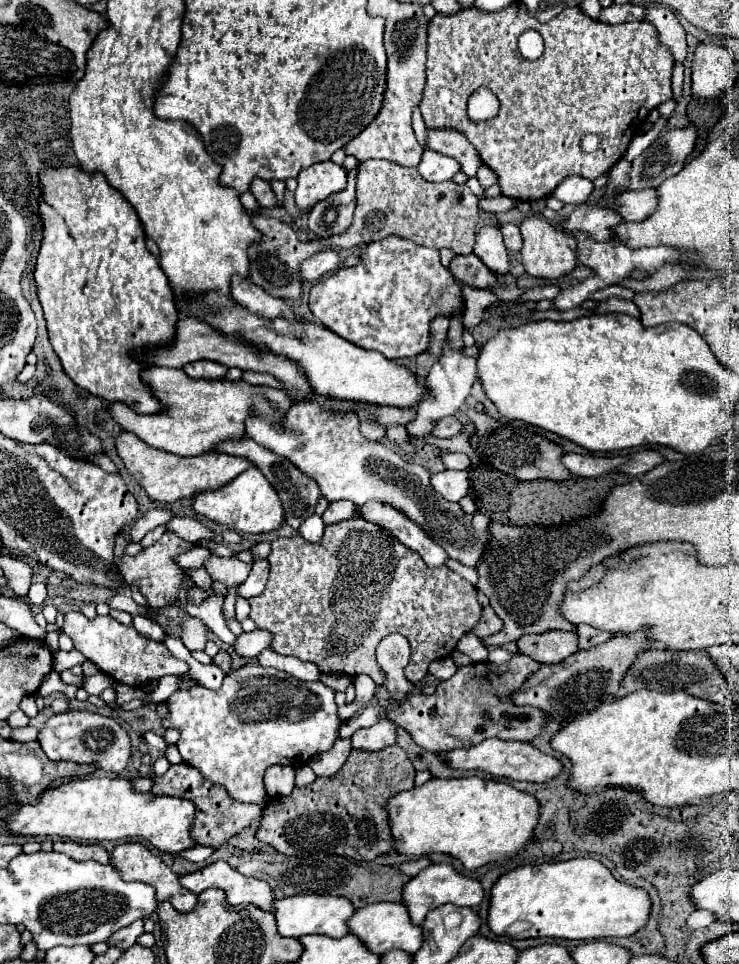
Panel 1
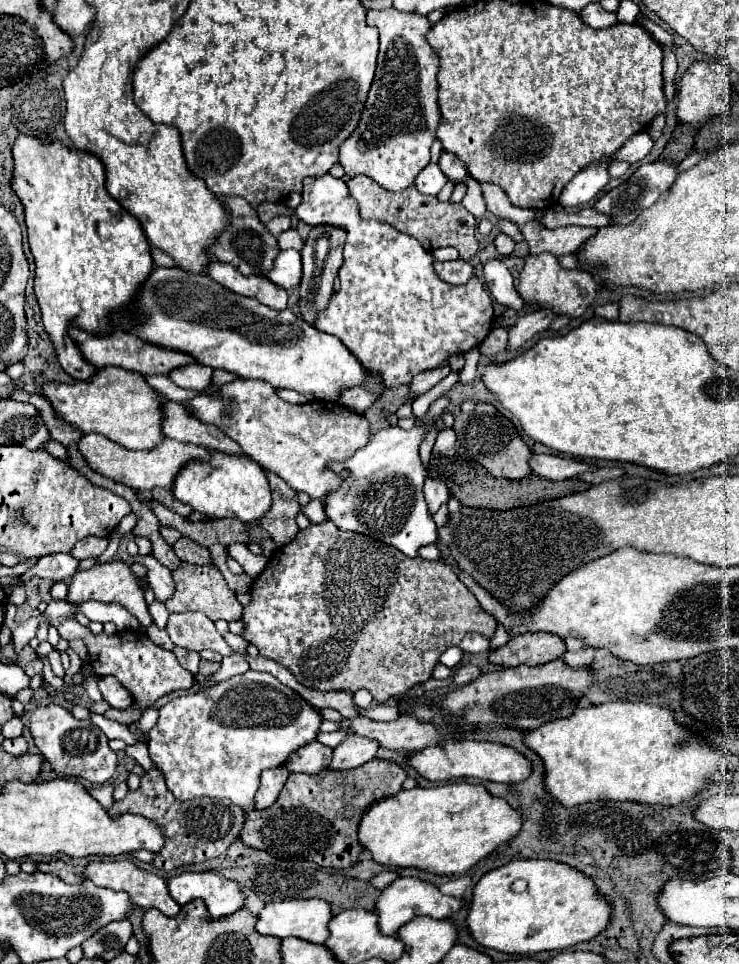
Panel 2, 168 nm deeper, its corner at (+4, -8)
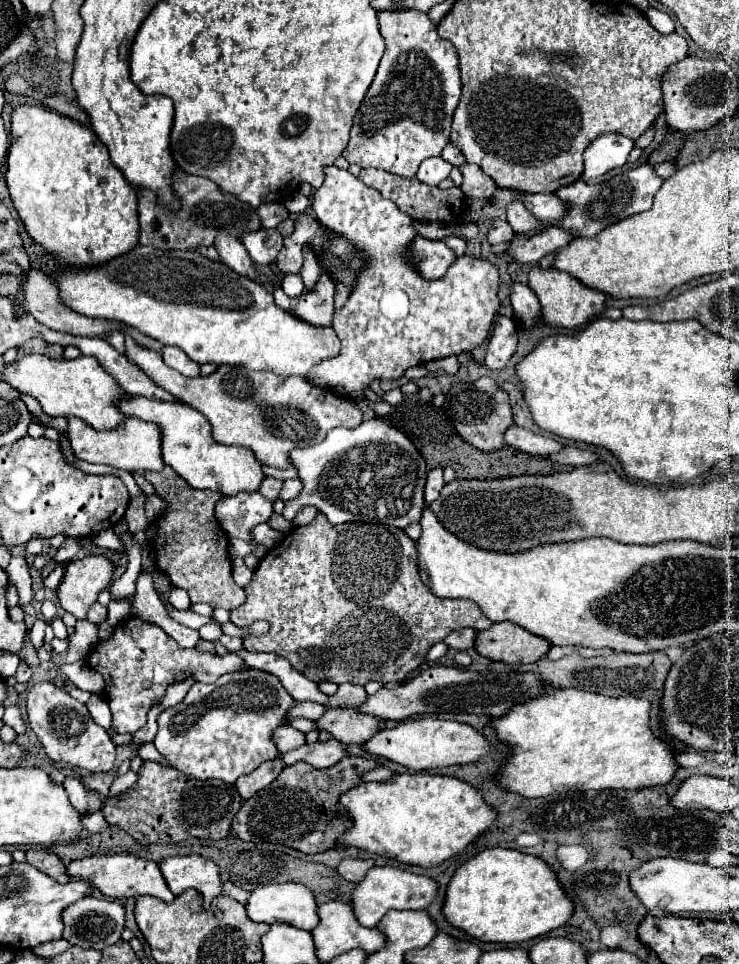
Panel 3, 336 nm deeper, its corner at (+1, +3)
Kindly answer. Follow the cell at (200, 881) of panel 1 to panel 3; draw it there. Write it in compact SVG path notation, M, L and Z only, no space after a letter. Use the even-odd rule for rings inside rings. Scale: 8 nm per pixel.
M199 855L167 857L159 861L159 867L173 895L181 895L185 889L197 889L203 895L205 907L209 907L223 893L219 867L211 859Z

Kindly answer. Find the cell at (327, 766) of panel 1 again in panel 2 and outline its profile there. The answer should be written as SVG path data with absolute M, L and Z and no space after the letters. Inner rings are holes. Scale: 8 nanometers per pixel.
M310 742L304 748L294 750L288 760L286 760L286 768L288 772L320 772L326 770L328 766L328 756L332 756L332 748L322 746L320 742Z

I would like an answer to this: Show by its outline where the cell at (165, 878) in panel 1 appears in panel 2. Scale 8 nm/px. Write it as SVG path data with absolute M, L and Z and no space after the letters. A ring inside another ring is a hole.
M120 860L120 862L90 862L90 864L84 868L82 876L84 876L86 880L92 880L96 886L112 888L112 890L116 890L116 892L126 892L126 894L130 896L130 902L132 902L134 906L144 908L144 910L156 908L156 910L160 910L160 912L166 914L166 916L176 916L176 914L180 912L180 906L178 906L178 904L172 900L172 896L168 894L166 882L164 882L160 876L152 874L152 872L140 870L140 868L138 868L134 862L130 862L130 860Z

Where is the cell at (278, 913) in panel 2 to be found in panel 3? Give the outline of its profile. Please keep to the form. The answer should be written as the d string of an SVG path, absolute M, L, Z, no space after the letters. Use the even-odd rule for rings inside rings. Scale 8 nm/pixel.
M275 883L275 885L263 885L255 889L247 903L247 913L251 921L263 921L269 925L287 923L287 925L307 929L307 931L313 931L315 925L319 925L315 895L311 893L311 889L307 889L301 883Z

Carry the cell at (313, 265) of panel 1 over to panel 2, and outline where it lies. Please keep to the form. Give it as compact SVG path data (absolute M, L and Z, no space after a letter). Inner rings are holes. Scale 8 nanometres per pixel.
M284 250L274 258L274 264L268 272L264 272L268 280L282 288L294 288L300 282L302 266L298 262L298 254L292 254L292 250Z

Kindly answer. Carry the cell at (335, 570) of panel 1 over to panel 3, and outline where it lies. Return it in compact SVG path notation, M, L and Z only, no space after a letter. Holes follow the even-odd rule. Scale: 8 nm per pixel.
M317 513L309 525L293 527L273 549L269 549L257 565L253 581L245 587L245 595L247 601L231 611L231 621L247 627L255 619L265 619L271 629L259 639L245 639L243 647L285 657L295 671L315 683L401 683L411 671L427 661L429 649L451 631L461 627L483 631L491 625L473 601L441 599L423 585L419 577L417 545L401 529L369 523L331 525L323 513Z

